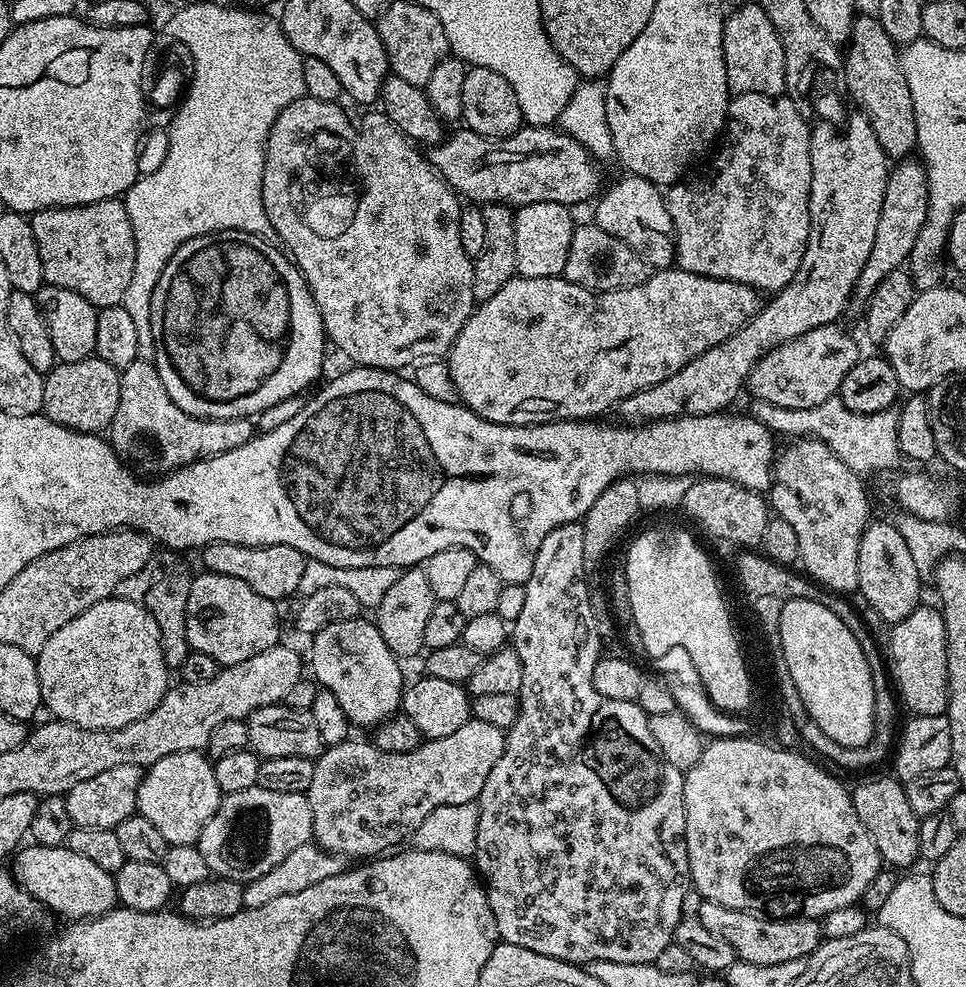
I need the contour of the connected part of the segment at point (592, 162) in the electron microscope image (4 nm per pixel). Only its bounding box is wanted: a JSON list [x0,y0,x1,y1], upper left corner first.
[426,126,600,206]

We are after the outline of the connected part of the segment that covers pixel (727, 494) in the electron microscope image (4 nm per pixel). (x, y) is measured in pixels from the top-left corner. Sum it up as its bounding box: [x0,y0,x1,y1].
[682,478,770,550]

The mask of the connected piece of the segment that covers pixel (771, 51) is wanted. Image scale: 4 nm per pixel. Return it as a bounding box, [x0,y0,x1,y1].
[722,2,784,96]

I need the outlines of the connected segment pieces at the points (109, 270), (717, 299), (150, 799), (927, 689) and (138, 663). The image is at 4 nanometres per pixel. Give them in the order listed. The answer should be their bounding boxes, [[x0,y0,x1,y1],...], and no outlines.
[[30,199,134,310],[446,266,762,426],[136,750,222,846],[886,607,948,716],[35,598,170,730]]

